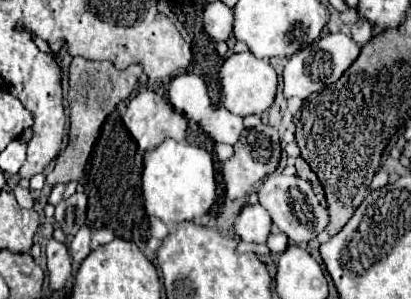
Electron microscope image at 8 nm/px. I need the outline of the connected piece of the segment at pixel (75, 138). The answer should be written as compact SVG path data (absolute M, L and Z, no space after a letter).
M73 58L71 66L69 66L69 92L67 92L67 100L69 100L69 120L71 120L71 130L69 130L69 142L67 148L55 158L55 168L47 174L47 182L51 186L55 184L67 184L71 180L79 180L85 164L89 160L91 148L101 132L101 124L105 122L105 118L115 110L115 106L129 98L137 78L141 74L141 66L133 64L127 70L117 70L111 62L91 62L85 58Z

